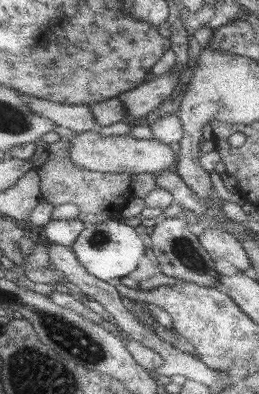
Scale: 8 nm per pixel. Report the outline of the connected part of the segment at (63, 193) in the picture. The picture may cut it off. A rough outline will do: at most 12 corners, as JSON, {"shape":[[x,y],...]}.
{"shape":[[70,141],[38,168],[42,201],[96,224],[134,197],[131,175],[72,162]]}

